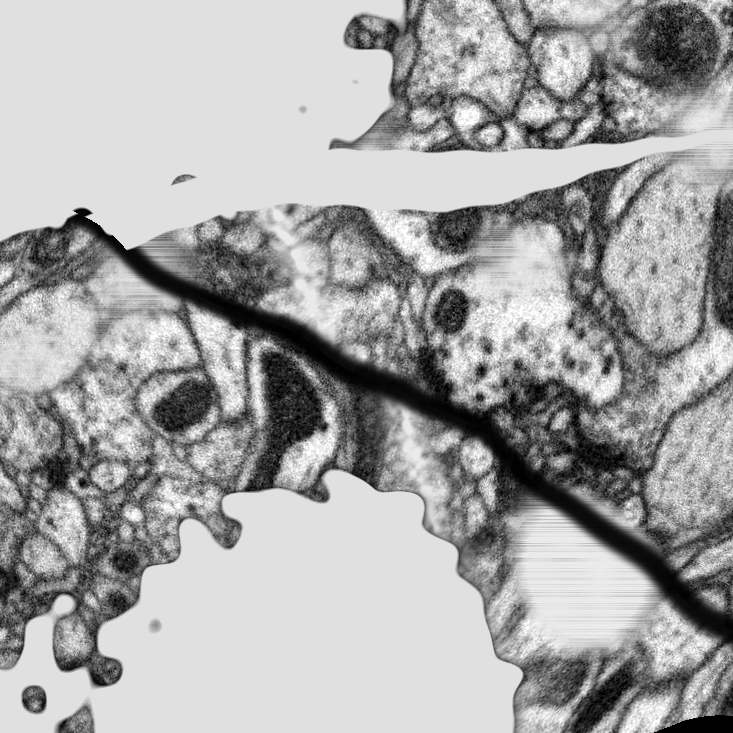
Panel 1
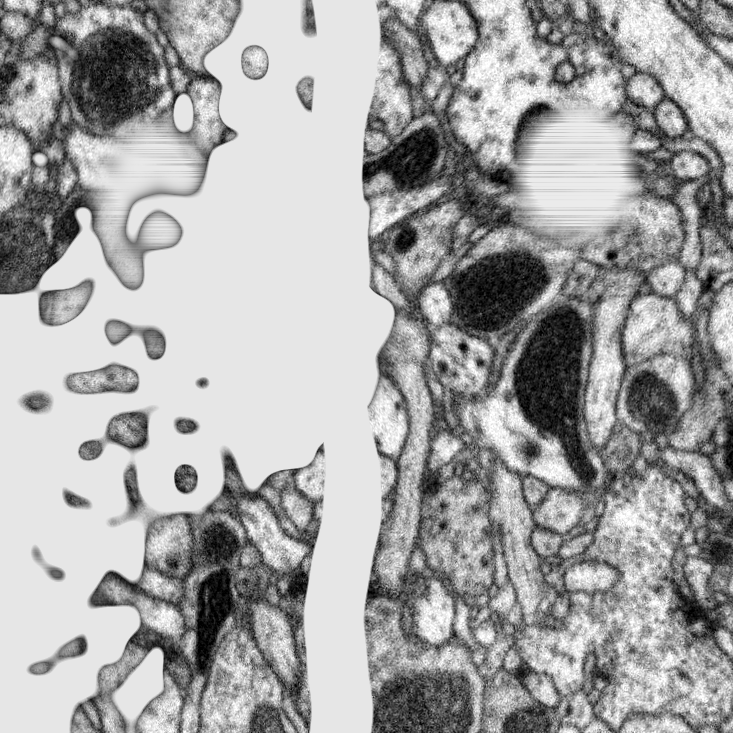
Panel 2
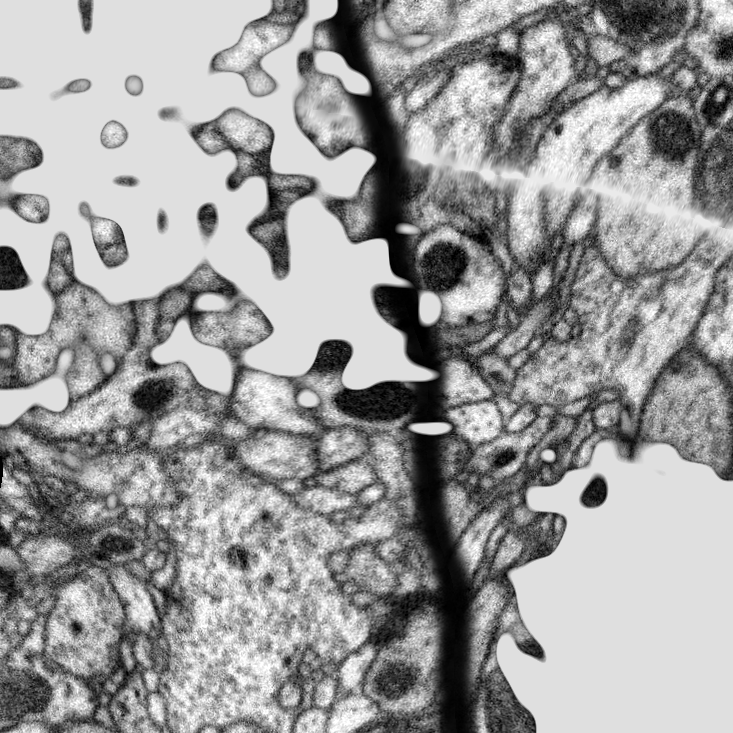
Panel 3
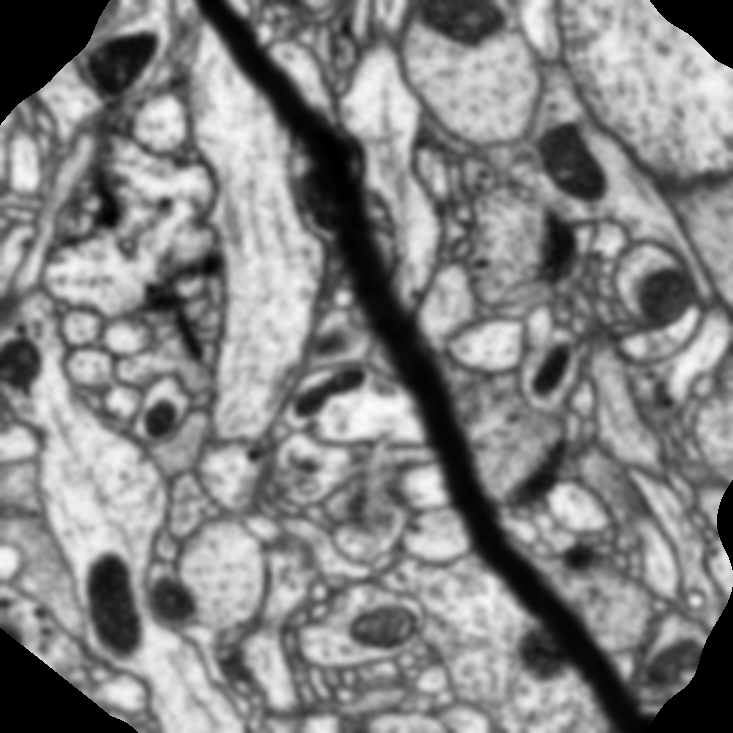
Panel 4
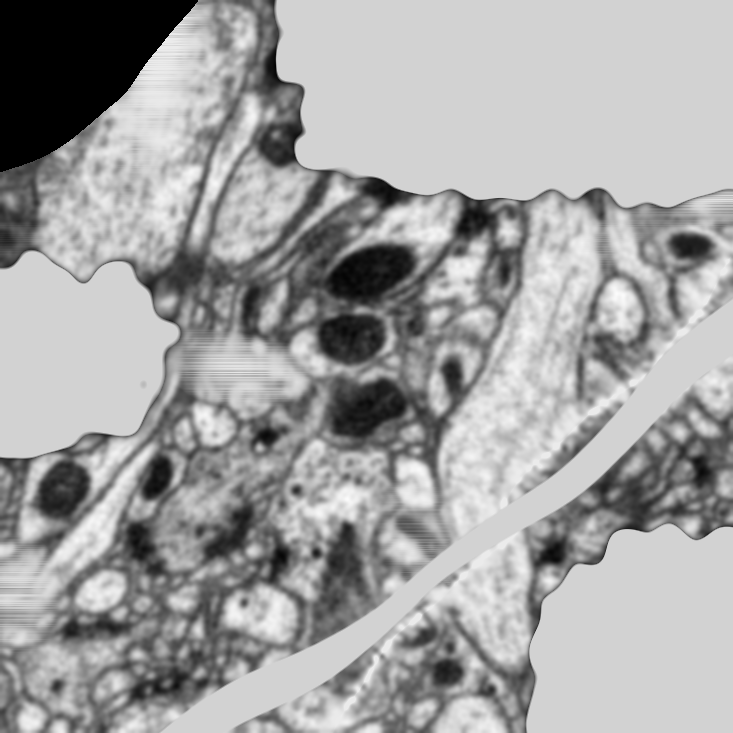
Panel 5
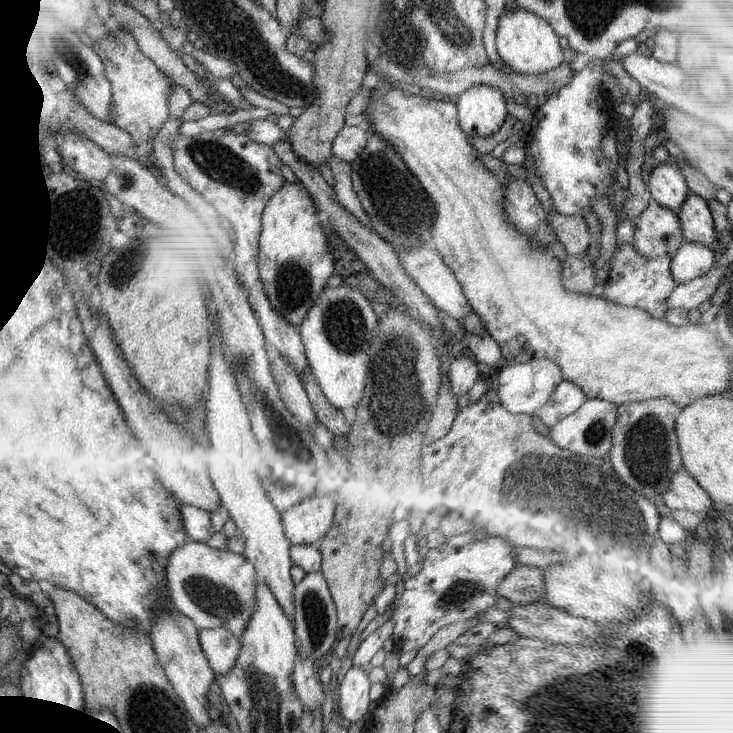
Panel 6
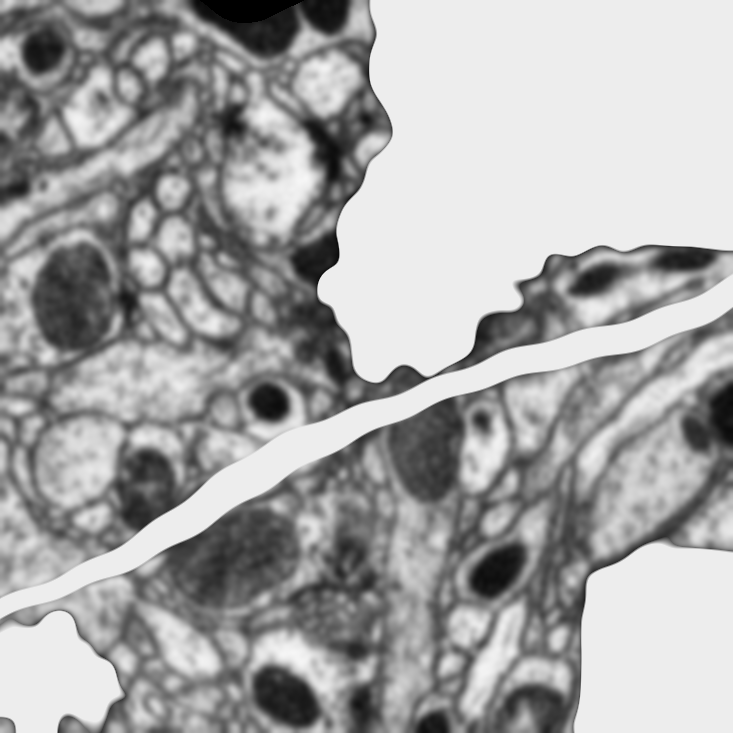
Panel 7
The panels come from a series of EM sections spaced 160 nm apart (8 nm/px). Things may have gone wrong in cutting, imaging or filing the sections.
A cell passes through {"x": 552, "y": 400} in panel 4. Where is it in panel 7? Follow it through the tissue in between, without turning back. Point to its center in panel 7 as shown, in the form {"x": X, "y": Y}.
{"x": 435, "y": 732}

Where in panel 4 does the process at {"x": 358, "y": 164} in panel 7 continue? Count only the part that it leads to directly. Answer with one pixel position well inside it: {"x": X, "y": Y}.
{"x": 160, "y": 122}

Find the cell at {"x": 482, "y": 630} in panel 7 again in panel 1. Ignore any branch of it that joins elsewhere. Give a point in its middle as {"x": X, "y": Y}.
{"x": 479, "y": 453}

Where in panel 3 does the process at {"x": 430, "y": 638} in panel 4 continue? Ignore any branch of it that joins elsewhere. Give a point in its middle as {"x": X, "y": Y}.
{"x": 250, "y": 592}

